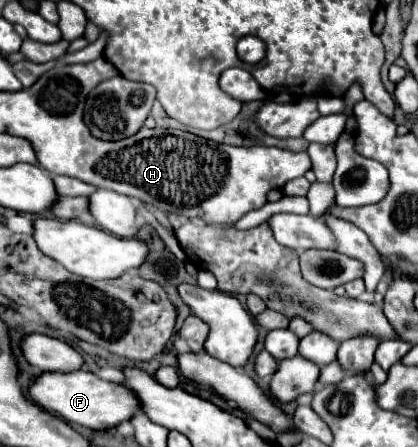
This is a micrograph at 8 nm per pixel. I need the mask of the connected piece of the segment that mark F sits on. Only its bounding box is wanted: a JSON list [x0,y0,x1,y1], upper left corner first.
[28,369,138,431]

